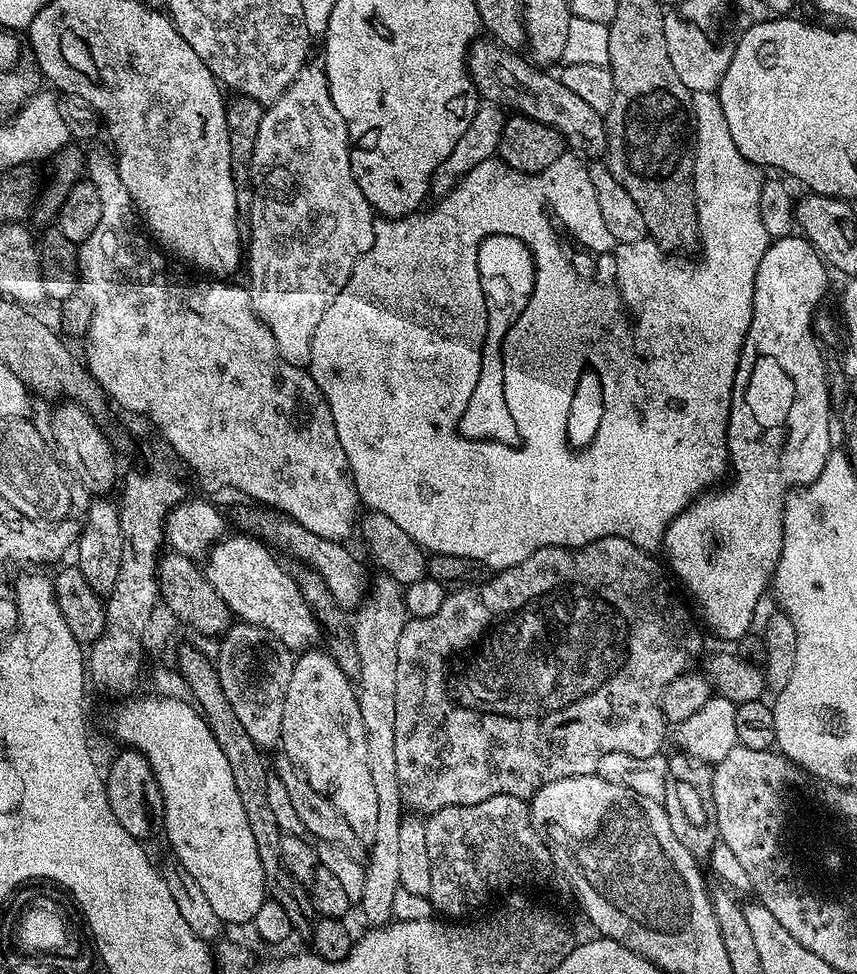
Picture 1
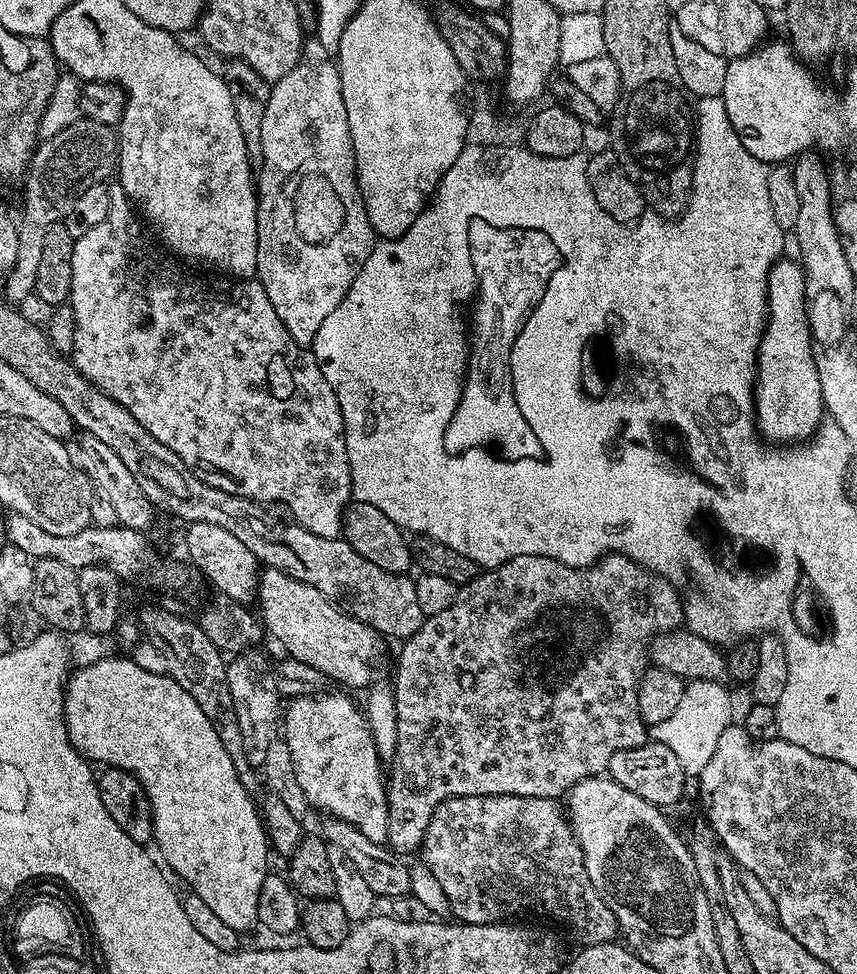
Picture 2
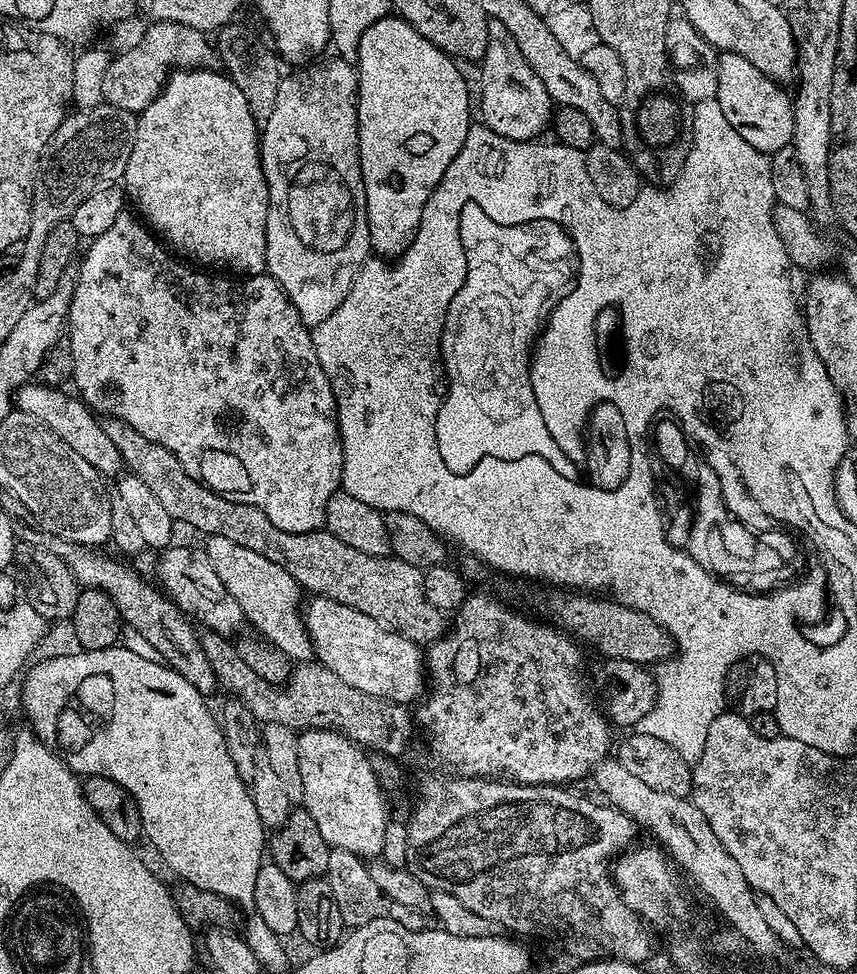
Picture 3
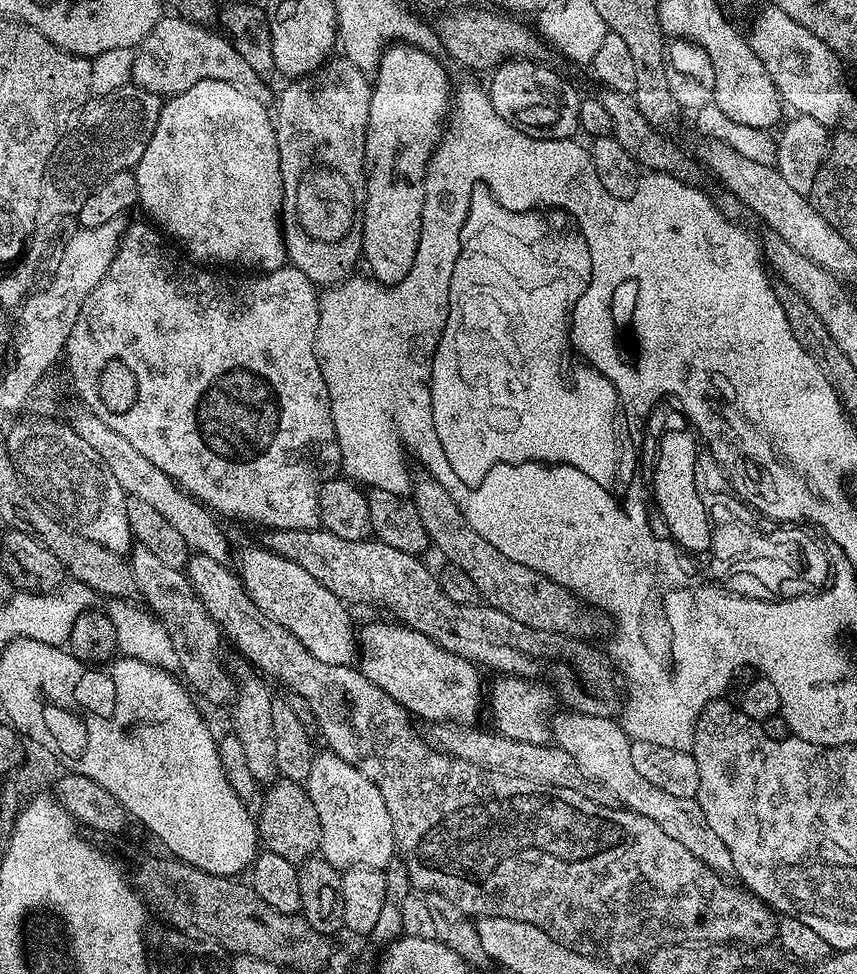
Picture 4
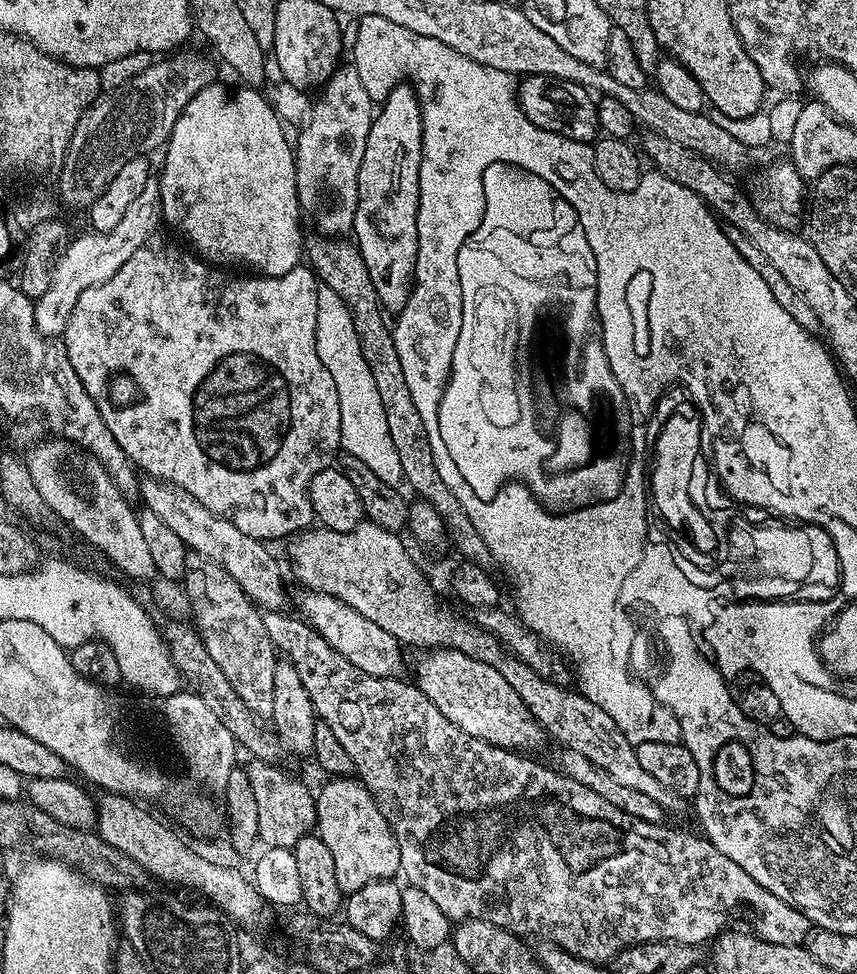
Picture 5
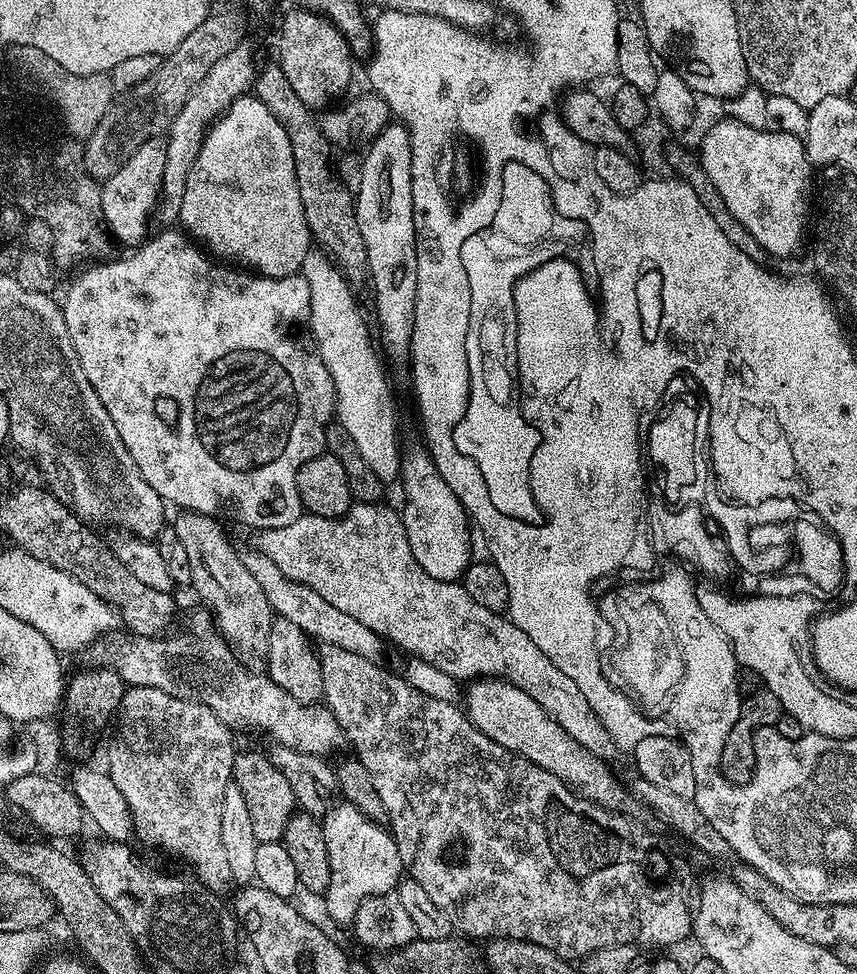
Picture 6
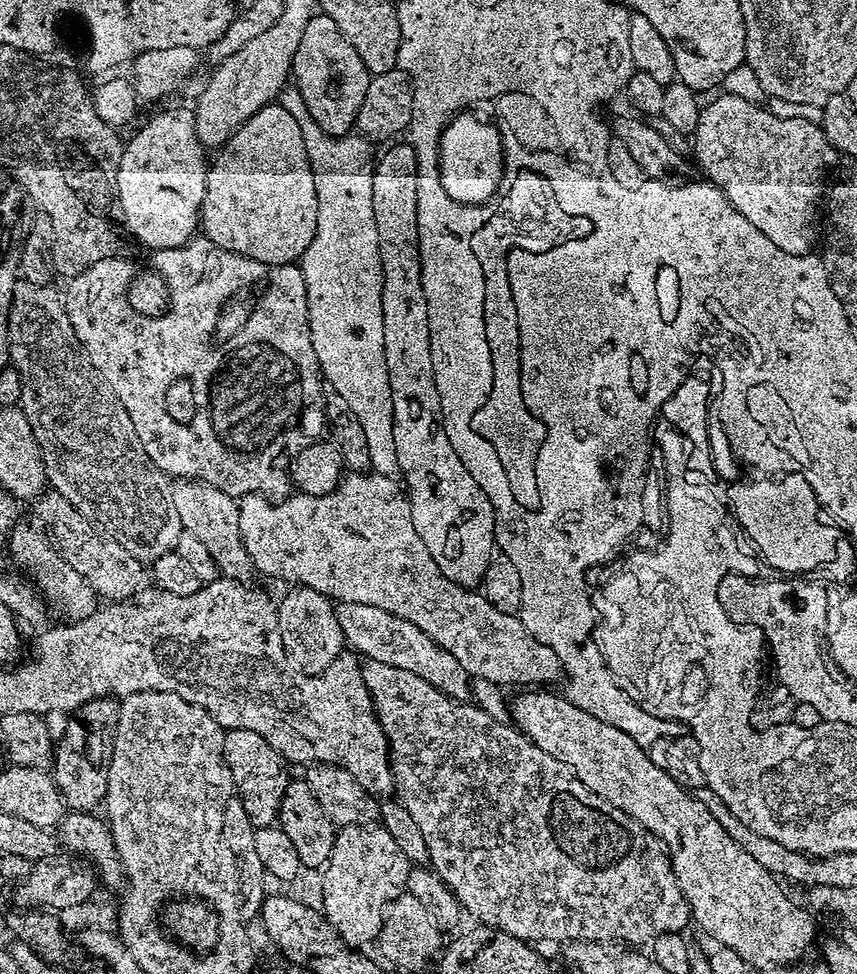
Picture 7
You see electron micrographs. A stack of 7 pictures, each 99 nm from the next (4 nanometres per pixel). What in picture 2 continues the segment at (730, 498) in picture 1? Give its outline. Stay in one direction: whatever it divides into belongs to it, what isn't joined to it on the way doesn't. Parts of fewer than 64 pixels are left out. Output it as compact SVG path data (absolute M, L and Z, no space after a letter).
M787 258L777 260L768 275L768 318L764 325L764 337L760 339L760 352L756 355L756 383L754 385L756 427L759 435L772 446L796 446L801 442L811 440L812 435L820 427L820 421L825 419L826 416L824 399L822 398L822 385L818 383L818 370L816 369L814 354L812 353L812 331L808 325L808 314L806 311L806 278L804 277L803 267L795 259L792 260L787 260Z

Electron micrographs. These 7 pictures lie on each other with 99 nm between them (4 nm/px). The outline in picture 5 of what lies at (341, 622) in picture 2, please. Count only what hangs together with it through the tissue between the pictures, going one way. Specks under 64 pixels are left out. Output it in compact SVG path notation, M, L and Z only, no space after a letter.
M434 648L425 651L421 656L424 657L416 664L414 683L422 694L426 694L426 698L430 698L430 702L434 702L434 706L438 706L438 710L442 710L442 714L446 714L446 718L450 718L450 722L454 722L454 726L466 730L466 734L474 738L482 738L494 746L509 750L536 748L546 740L541 721L533 718L518 690L514 690L514 686L506 682L506 678L497 668L486 662L478 662L478 658L470 658L470 654L462 654L452 648Z

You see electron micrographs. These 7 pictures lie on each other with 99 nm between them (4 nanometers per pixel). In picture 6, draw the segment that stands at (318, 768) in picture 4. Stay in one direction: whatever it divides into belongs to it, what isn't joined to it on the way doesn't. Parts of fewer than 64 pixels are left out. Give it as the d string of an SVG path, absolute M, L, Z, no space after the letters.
M333 803L332 808L322 817L322 823L326 834L326 854L330 854L330 886L322 896L324 908L330 919L348 926L356 919L358 908L362 906L362 902L366 902L366 898L393 891L399 885L405 866L391 831L362 814L362 810L358 810L353 804Z

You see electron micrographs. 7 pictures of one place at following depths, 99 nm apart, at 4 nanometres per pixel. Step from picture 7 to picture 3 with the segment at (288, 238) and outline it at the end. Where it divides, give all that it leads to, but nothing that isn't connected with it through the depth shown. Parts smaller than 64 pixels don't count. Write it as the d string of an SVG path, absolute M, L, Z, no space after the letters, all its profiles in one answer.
M190 68L187 70L176 70L171 73L168 77L167 84L164 85L161 92L146 106L143 112L139 113L136 122L134 150L130 150L130 162L126 162L126 170L124 171L122 184L126 189L127 195L131 197L131 199L132 196L136 199L136 204L140 207L141 213L139 212L139 215L142 217L143 223L147 225L157 237L167 241L177 253L185 252L185 254L180 254L187 257L189 261L197 260L197 262L192 262L200 266L207 266L212 270L223 270L228 274L239 274L244 278L259 276L265 271L268 187L264 181L264 170L260 165L258 125L256 119L250 114L250 106L246 106L246 98L242 94L242 90L238 90L238 86L234 86L234 82L223 71Z

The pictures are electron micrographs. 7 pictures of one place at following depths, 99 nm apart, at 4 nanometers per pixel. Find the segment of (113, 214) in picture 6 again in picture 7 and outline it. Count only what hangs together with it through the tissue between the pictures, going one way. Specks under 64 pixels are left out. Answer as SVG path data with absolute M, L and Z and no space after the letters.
M160 112L152 116L123 145L114 164L114 200L118 205L118 216L123 227L128 227L127 235L145 244L148 248L172 248L178 250L193 239L198 232L200 202L204 197L204 178L206 175L205 151L190 131L190 124Z

